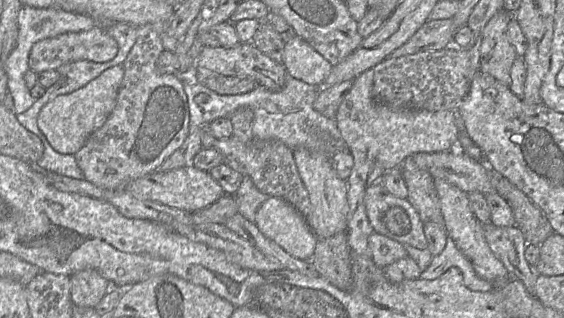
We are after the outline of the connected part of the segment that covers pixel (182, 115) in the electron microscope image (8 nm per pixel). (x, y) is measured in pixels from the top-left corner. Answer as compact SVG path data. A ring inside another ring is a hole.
M169 21L145 24L136 27L136 31L136 41L123 63L125 71L116 106L106 122L89 136L85 145L74 155L85 180L109 191L120 191L130 181L158 171L164 161L182 147L190 133L183 77L161 73L156 66L159 55L164 51L161 37L164 32L169 32Z

